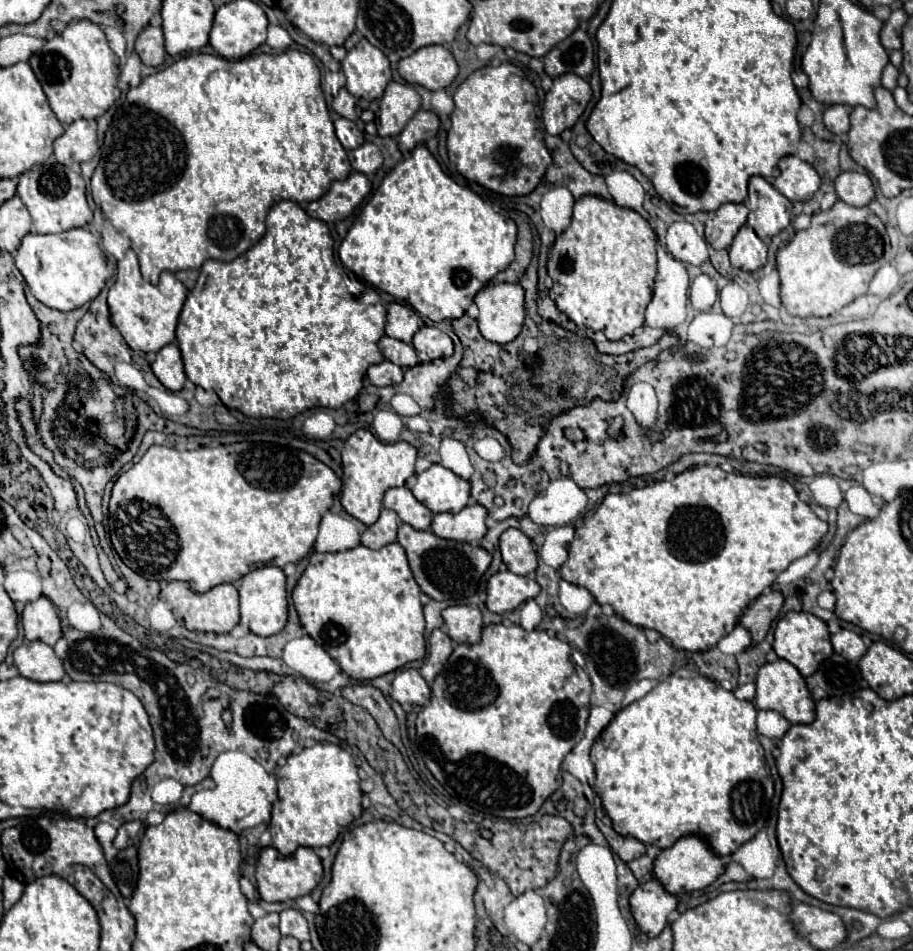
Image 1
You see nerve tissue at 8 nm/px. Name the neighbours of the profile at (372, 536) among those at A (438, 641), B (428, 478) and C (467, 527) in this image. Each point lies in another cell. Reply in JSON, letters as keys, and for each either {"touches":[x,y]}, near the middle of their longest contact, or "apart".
{"A":"apart","B":"apart","C":"apart"}

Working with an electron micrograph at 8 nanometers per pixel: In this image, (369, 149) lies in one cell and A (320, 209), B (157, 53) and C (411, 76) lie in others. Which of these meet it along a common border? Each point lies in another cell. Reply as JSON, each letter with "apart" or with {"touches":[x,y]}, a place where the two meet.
{"A":{"touches":[361,172]},"B":"apart","C":"apart"}

